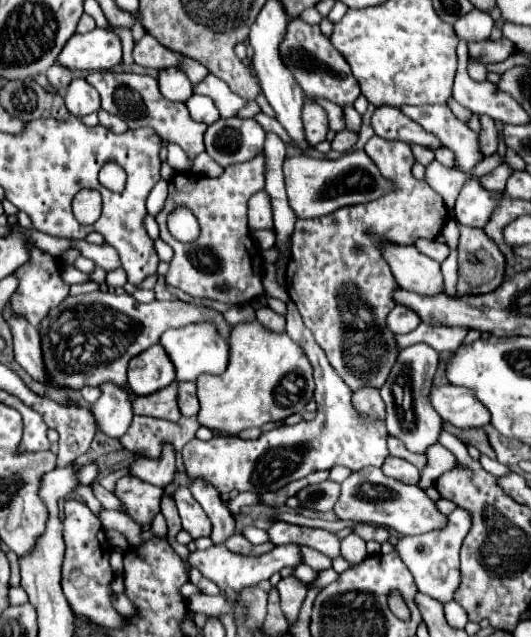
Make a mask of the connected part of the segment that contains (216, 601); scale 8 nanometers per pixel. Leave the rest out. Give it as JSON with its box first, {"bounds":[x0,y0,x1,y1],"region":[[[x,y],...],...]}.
{"bounds":[187,593,231,616],"region":[[[197,593],[187,599],[188,609],[195,613],[204,613],[209,616],[220,616],[229,613],[231,605],[223,595],[210,596]]]}

